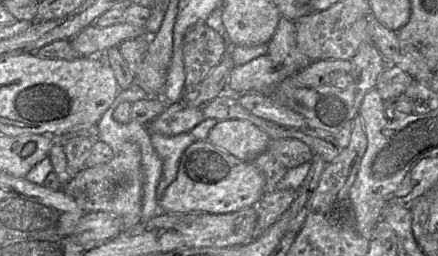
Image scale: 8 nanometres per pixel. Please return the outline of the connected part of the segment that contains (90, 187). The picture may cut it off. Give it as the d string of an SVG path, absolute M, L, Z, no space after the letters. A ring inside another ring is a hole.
M127 141L110 161L74 173L63 190L84 212L108 212L119 216L124 231L142 221L142 184L140 147L134 141Z

